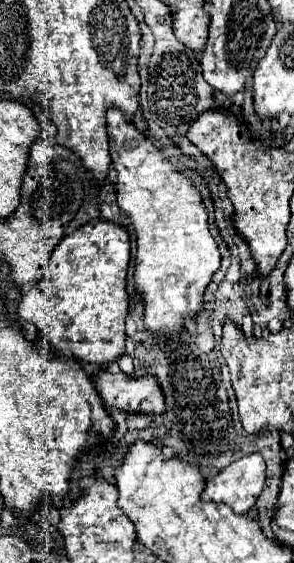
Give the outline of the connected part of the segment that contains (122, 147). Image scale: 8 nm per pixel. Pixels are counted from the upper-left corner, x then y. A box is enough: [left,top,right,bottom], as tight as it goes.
[107,108,221,336]

